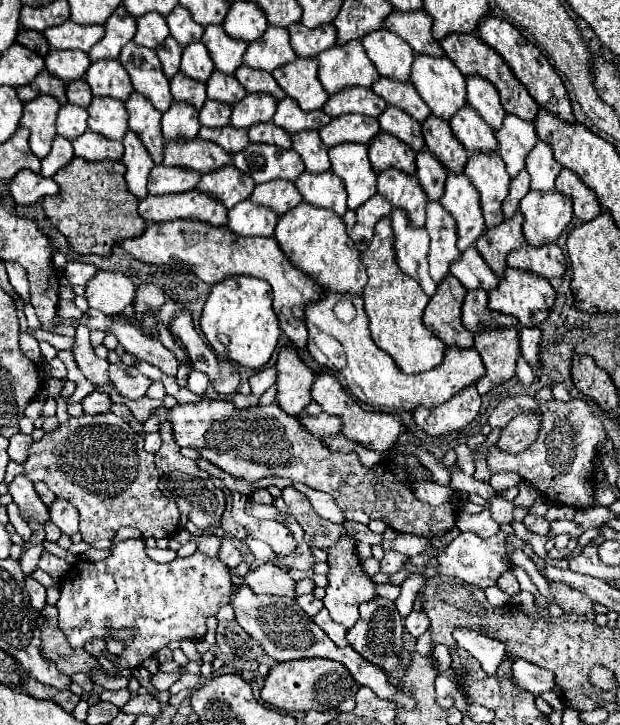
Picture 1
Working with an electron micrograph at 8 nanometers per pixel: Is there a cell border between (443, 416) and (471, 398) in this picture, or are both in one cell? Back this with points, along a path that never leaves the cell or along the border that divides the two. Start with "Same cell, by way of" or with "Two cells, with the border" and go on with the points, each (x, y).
Same cell, by way of (455, 405)

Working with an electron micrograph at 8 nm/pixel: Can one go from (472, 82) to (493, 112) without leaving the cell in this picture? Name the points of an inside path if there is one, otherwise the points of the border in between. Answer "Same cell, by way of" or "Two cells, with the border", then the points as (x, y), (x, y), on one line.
Same cell, by way of (478, 101)

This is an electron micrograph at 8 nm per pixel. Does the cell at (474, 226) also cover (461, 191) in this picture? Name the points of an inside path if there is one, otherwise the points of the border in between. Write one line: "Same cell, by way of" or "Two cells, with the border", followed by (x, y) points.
Same cell, by way of (463, 211)

